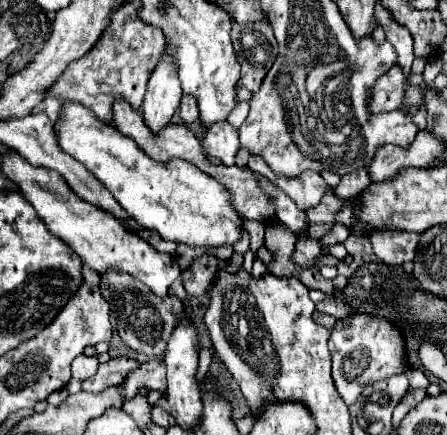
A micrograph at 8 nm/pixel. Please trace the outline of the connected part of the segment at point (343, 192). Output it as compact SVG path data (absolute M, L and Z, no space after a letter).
M358 168L340 178L340 184L334 188L334 194L340 200L346 200L350 196L356 196L356 192L362 192L362 188L366 188L366 184L370 184L368 172L366 172L366 168Z

